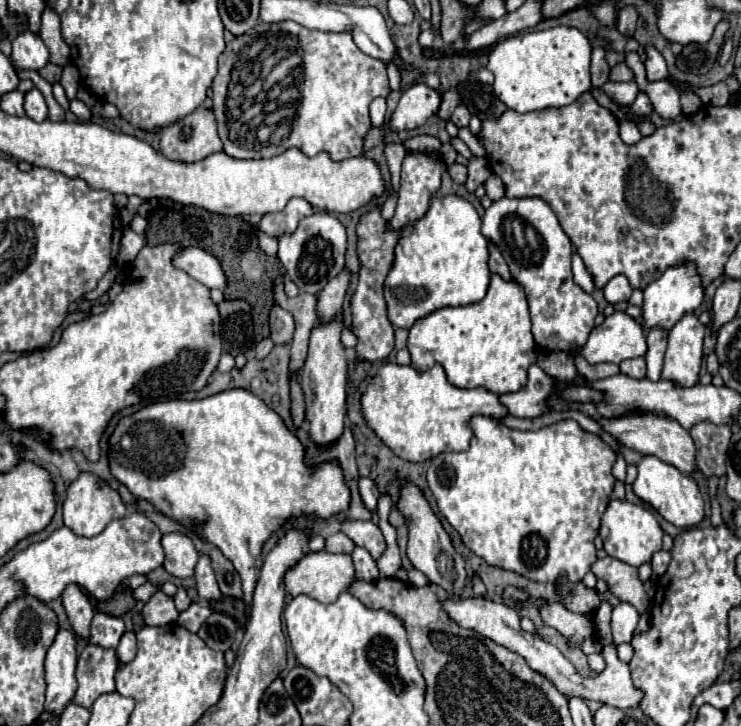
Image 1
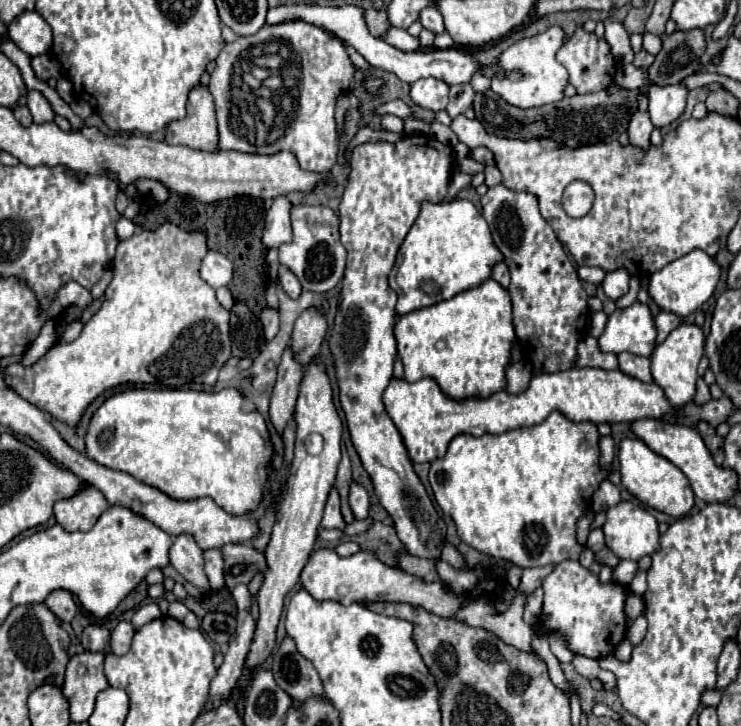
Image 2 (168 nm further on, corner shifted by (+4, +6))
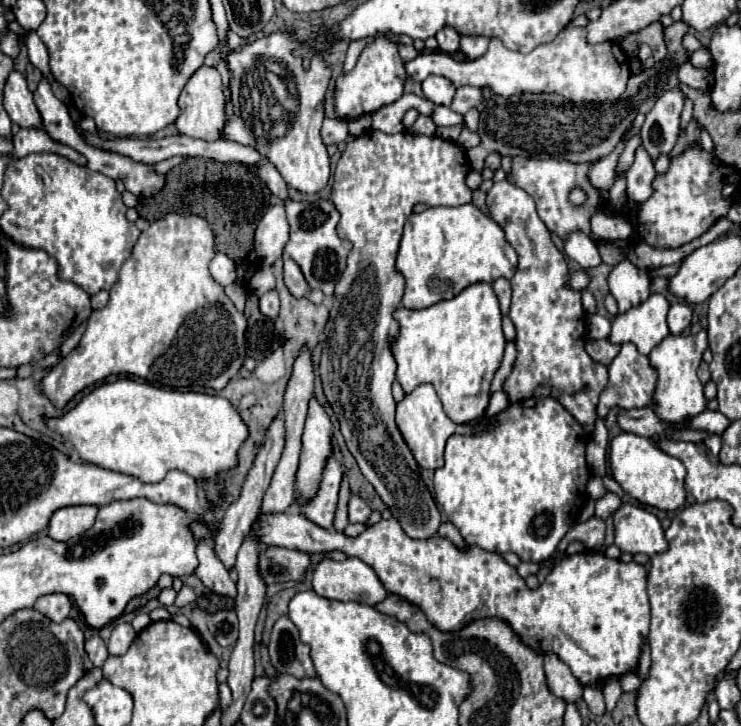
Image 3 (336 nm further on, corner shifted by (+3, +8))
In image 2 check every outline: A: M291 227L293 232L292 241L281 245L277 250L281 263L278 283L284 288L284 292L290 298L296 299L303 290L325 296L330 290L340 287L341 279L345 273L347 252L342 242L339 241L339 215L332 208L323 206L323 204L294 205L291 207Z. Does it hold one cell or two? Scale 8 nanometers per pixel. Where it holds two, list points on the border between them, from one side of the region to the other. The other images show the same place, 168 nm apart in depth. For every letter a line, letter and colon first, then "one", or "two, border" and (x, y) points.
A: two, border (281, 265), (283, 264), (297, 278), (302, 290)

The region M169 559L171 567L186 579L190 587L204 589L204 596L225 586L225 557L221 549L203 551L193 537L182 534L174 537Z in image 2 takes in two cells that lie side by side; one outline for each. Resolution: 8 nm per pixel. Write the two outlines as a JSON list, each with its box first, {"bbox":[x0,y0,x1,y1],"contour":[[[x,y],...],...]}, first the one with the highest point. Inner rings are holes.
[{"bbox":[169,536,211,595],"contour":[[[191,536],[174,537],[174,543],[169,551],[171,567],[174,567],[188,585],[204,589],[203,595],[211,592],[209,577],[204,569],[204,551]]]},{"bbox":[204,549,225,590],"contour":[[[221,549],[204,551],[204,569],[209,577],[211,590],[221,589],[225,586],[225,557]]]}]

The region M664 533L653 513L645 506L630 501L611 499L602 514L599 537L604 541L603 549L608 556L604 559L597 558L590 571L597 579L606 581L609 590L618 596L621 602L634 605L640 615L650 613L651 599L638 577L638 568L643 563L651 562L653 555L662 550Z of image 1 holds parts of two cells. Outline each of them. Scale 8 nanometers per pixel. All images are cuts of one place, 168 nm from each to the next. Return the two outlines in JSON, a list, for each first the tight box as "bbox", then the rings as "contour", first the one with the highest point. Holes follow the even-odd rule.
[{"bbox":[599,499,664,568],"contour":[[[611,499],[607,504],[599,528],[599,537],[604,541],[603,549],[608,556],[637,568],[651,562],[653,555],[662,550],[664,533],[656,516],[645,506],[618,499]]]},{"bbox":[590,556,651,615],"contour":[[[607,556],[604,559],[597,558],[590,571],[597,579],[606,581],[609,590],[618,596],[621,602],[634,605],[640,615],[650,613],[651,599],[644,591],[637,567]]]}]

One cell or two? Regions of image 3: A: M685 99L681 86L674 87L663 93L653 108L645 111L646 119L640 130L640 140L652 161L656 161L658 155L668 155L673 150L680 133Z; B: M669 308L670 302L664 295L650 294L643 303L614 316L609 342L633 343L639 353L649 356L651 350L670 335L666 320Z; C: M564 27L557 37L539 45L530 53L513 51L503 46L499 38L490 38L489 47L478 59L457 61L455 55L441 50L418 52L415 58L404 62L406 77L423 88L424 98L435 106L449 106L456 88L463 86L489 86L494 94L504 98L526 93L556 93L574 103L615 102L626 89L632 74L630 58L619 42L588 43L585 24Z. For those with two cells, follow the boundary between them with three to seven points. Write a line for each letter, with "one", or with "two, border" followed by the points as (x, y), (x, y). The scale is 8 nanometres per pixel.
A: one
B: one
C: two, border (420, 84), (429, 74), (438, 74), (444, 76), (455, 88)

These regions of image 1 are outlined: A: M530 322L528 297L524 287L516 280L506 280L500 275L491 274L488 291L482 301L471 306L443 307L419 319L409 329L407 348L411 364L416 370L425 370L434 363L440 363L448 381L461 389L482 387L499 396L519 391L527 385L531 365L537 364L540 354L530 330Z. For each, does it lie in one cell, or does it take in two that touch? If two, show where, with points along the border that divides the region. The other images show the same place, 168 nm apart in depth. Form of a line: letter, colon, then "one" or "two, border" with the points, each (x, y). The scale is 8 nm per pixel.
A: one

